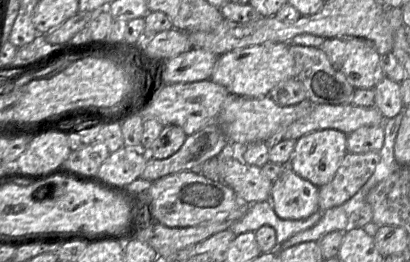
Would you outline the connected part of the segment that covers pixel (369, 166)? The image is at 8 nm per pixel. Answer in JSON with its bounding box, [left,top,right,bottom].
[318,152,379,212]

